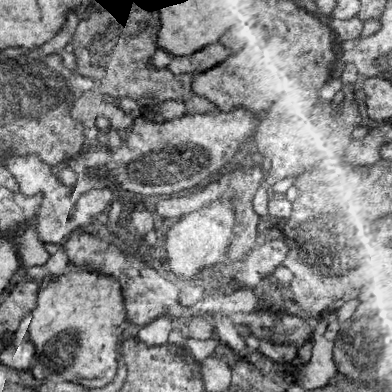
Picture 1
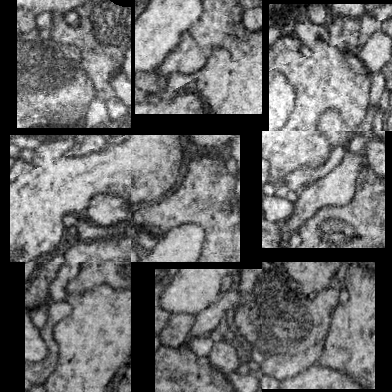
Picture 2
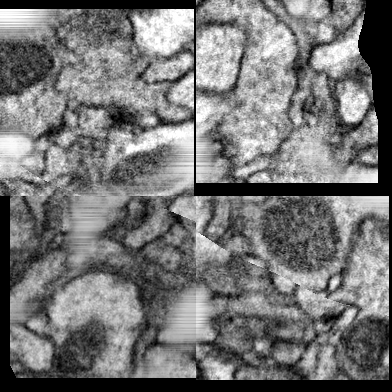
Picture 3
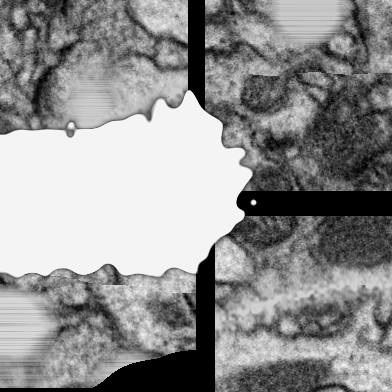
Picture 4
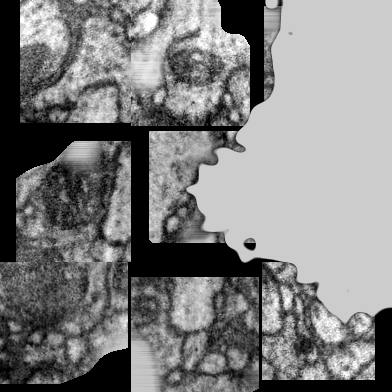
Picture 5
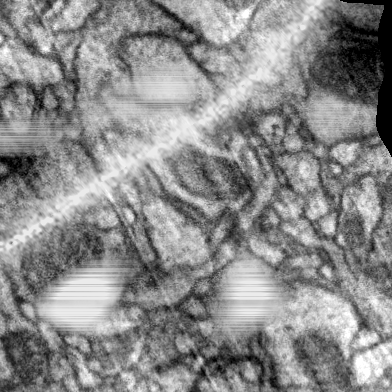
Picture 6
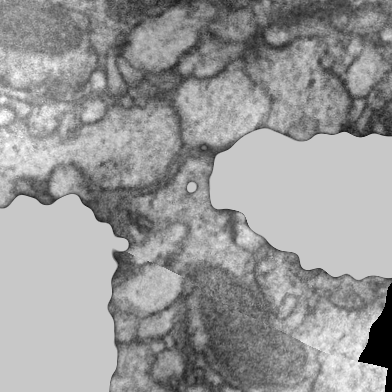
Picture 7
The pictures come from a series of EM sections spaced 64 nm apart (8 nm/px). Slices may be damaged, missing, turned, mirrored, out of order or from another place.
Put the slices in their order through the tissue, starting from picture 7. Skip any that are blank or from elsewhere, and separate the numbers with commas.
7, 2, 5, 4, 1, 3, 6

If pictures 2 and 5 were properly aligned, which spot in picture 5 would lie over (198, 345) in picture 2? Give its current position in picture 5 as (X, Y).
(212, 363)

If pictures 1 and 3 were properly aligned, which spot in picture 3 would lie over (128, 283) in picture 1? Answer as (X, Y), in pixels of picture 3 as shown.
(144, 285)

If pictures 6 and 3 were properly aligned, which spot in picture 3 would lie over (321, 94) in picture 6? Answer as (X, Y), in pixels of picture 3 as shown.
(42, 87)

